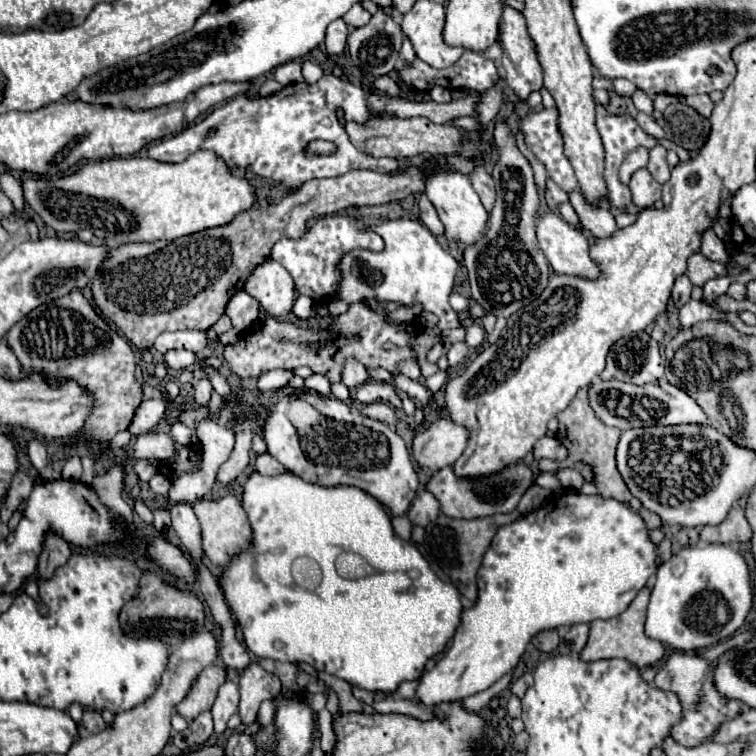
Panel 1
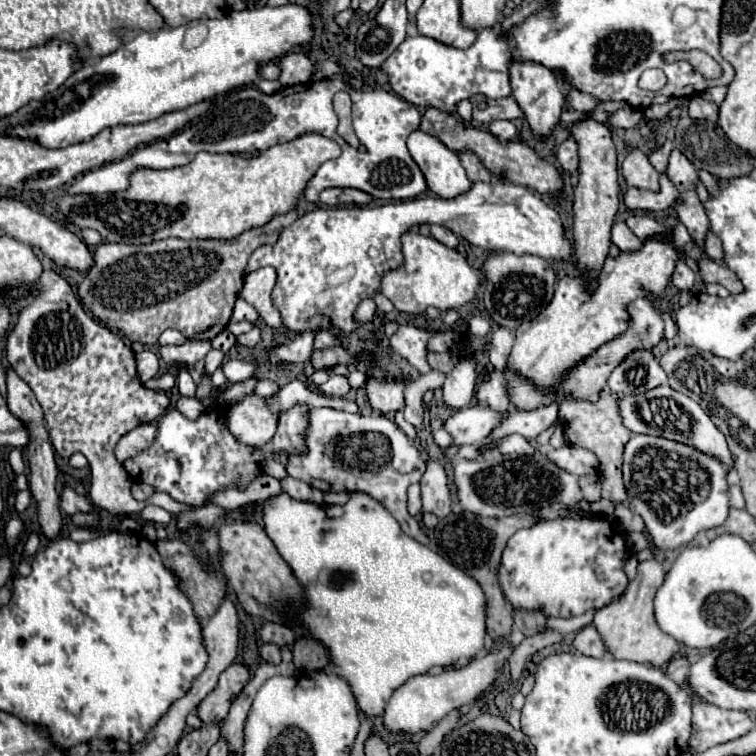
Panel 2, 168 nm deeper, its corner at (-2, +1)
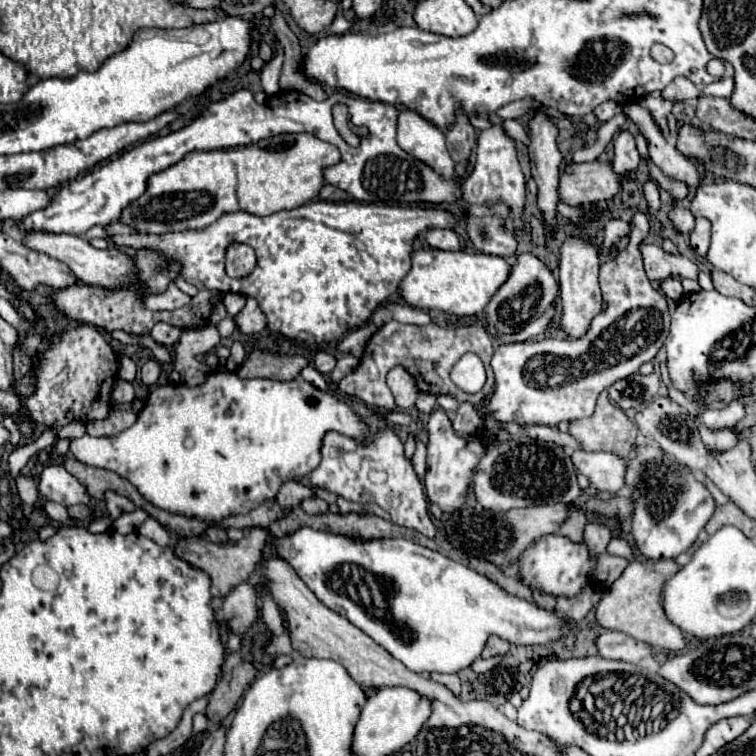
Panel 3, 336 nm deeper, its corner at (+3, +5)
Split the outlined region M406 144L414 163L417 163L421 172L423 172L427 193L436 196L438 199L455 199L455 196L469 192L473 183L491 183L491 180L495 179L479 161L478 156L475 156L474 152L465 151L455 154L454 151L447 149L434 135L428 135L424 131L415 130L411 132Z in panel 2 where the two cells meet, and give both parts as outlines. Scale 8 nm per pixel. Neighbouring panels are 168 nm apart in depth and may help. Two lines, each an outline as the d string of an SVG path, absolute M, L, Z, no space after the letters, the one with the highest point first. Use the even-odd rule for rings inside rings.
M415 130L411 132L411 135L408 135L406 144L414 163L417 163L421 172L423 172L427 193L436 196L438 199L447 200L455 199L455 196L469 192L473 182L467 178L467 173L461 165L458 154L447 149L434 135L428 135L424 131Z
M460 152L458 156L464 171L467 173L467 178L471 182L491 183L491 180L495 179L481 161L479 161L478 156L475 156L474 152Z

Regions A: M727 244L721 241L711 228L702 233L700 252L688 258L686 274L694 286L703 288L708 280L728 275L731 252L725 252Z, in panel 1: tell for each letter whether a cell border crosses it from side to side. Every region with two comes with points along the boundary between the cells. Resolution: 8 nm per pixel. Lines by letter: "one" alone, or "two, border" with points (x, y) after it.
A: two, border (700, 250), (703, 255), (714, 261), (721, 261), (726, 266)

